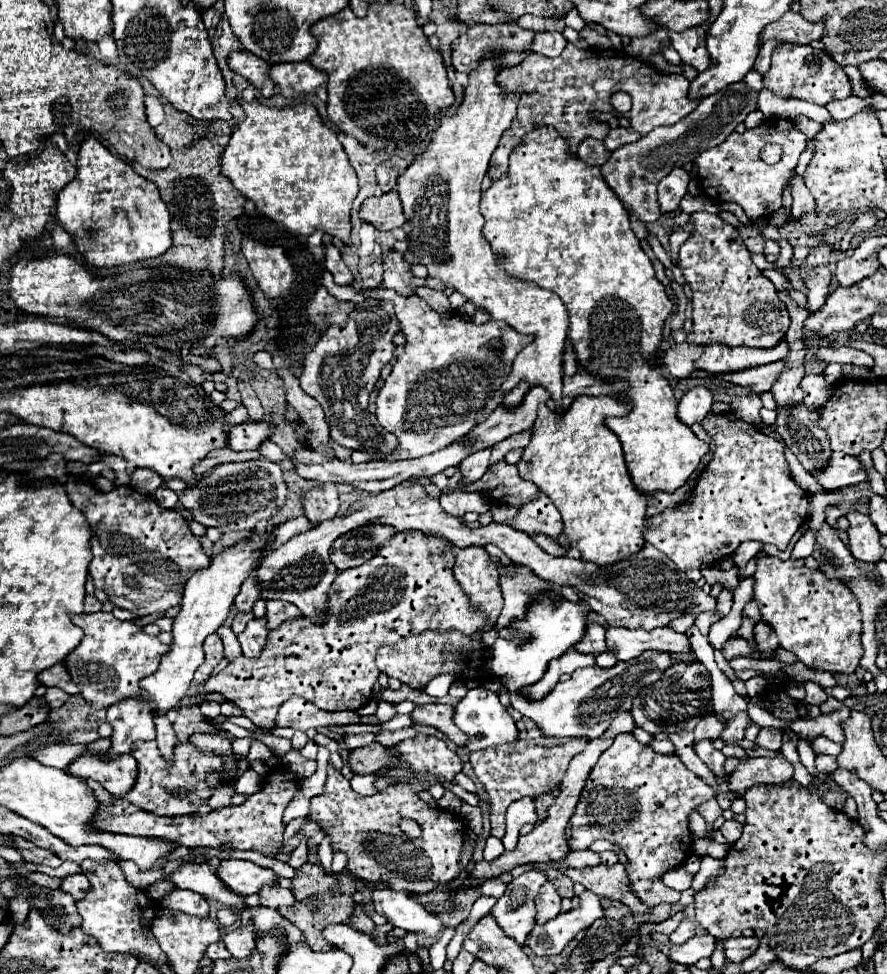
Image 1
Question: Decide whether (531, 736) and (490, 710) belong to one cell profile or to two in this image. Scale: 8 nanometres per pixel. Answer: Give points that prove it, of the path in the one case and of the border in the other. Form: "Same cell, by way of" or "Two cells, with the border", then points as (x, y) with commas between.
Two cells, with the border (471, 753), (474, 753), (478, 750), (491, 748), (492, 746), (513, 744), (514, 742), (517, 742), (520, 735), (520, 731), (518, 730), (516, 723)

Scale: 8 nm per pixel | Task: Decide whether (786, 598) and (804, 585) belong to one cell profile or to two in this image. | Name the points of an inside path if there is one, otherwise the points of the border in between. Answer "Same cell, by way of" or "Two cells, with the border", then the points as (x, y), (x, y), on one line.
Same cell, by way of (795, 593)

